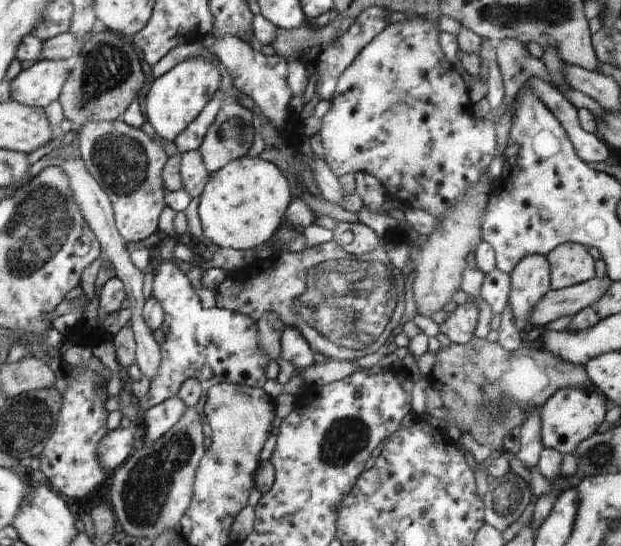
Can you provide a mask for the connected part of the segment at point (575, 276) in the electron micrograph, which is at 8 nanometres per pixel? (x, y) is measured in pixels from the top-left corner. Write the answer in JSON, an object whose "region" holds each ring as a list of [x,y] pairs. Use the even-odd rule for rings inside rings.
{"region":[[[565,242],[546,255],[553,272],[553,289],[578,285],[595,277],[595,259],[582,244]]]}

